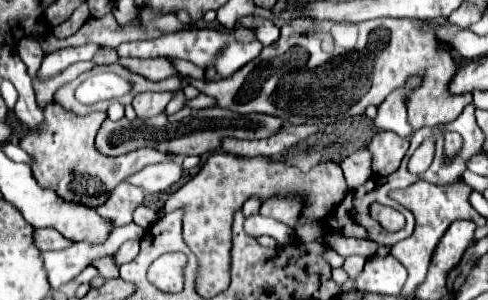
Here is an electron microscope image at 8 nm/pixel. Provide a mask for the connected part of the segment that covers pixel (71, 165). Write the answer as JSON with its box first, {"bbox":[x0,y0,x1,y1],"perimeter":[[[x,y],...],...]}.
{"bbox":[21,102,173,208],"perimeter":[[[55,102],[45,108],[45,120],[37,128],[33,128],[33,132],[27,138],[21,140],[21,148],[35,160],[31,168],[41,186],[55,190],[65,200],[85,202],[97,208],[107,200],[107,192],[115,190],[115,186],[119,186],[127,176],[139,172],[149,164],[173,158],[173,154],[157,148],[139,148],[121,156],[101,154],[95,148],[95,134],[103,122],[103,116],[103,112],[79,116],[75,112],[63,110]]]}

